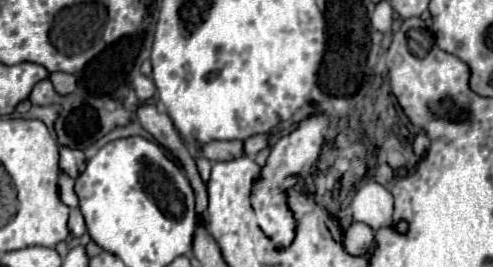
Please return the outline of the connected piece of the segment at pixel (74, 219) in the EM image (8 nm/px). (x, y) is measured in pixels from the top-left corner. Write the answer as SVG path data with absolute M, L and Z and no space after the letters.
M72 209L72 211L70 211L68 229L70 229L72 237L82 237L82 235L86 233L86 225L84 225L84 219L82 219L82 215L80 215L78 209Z

